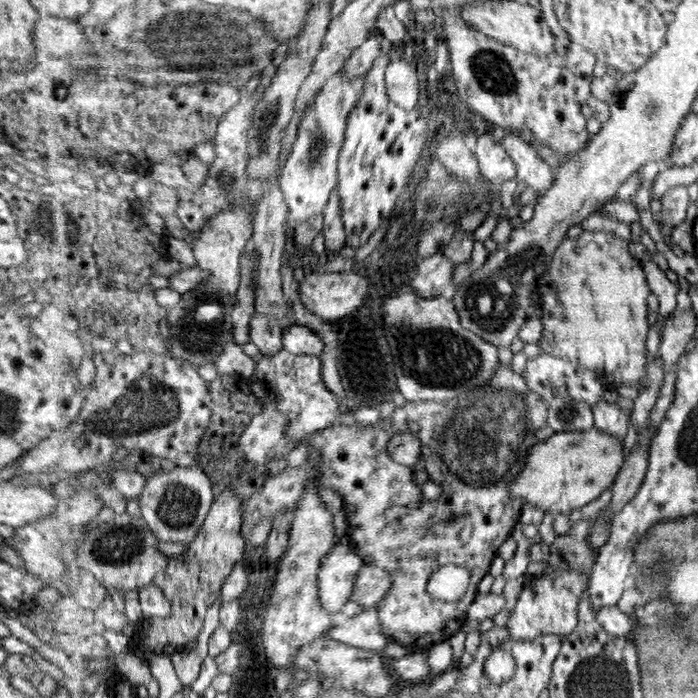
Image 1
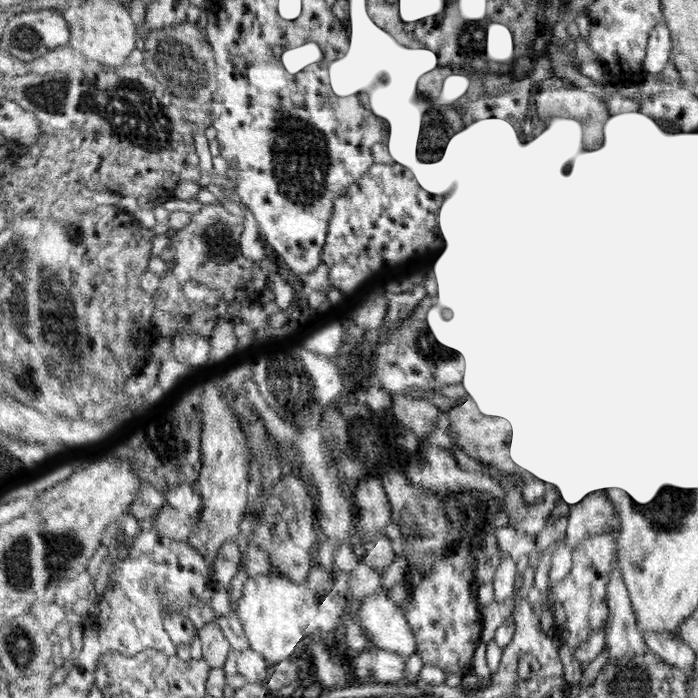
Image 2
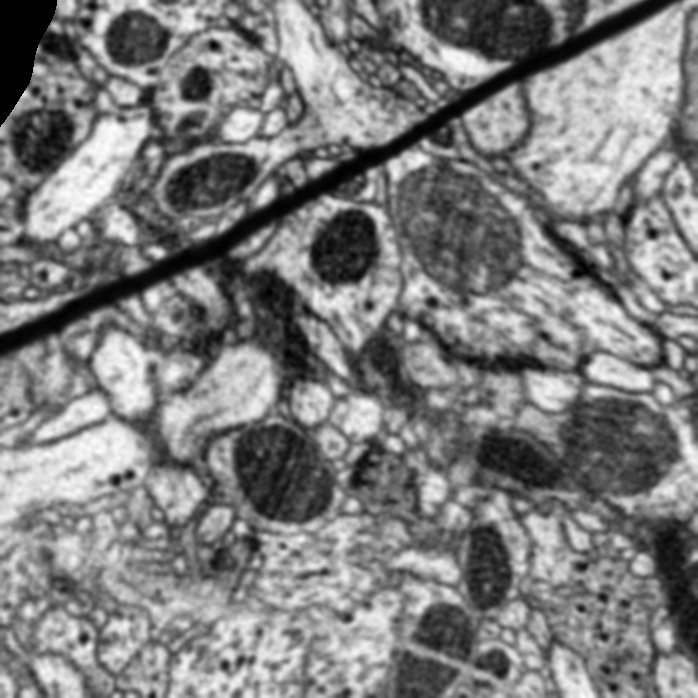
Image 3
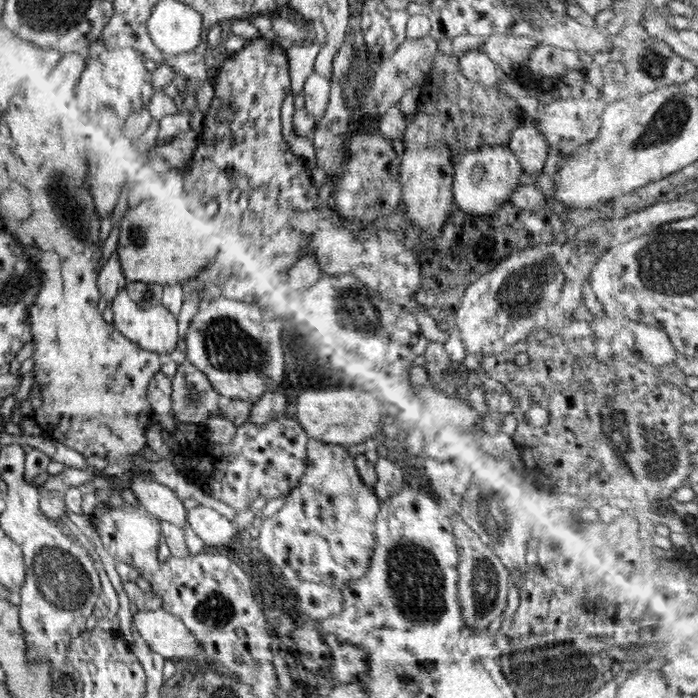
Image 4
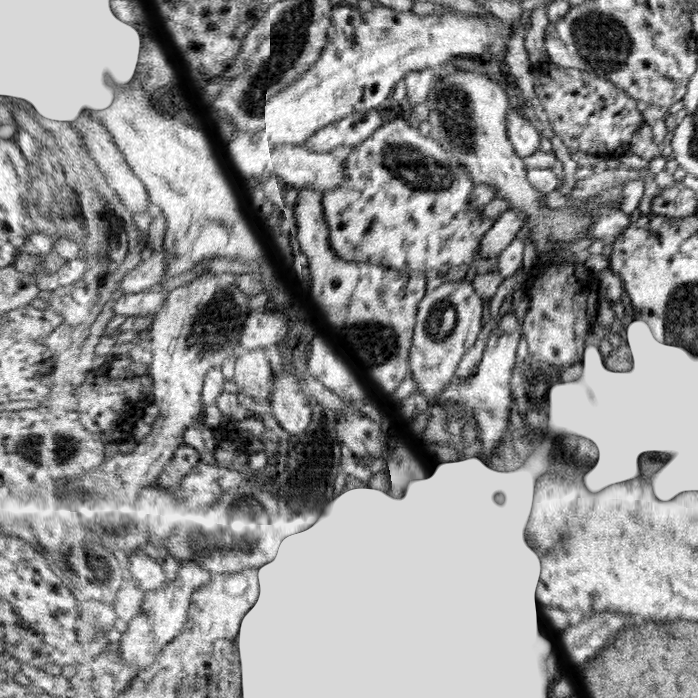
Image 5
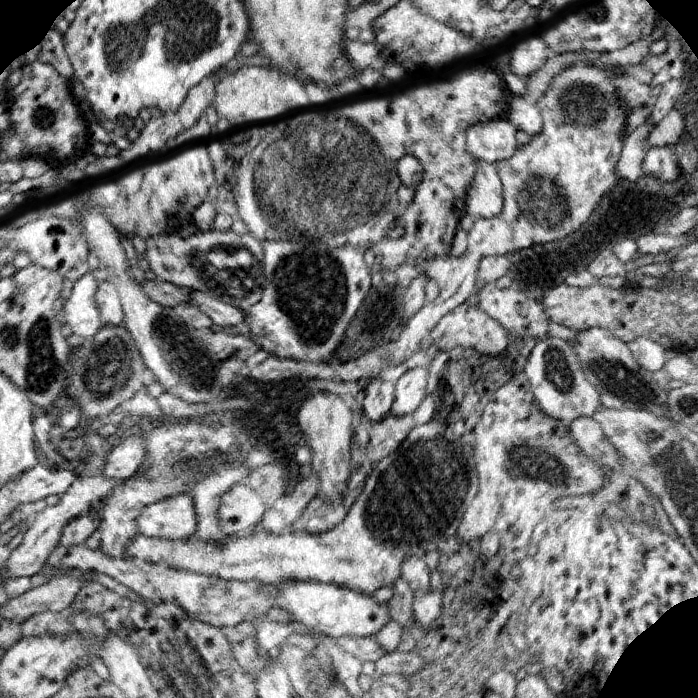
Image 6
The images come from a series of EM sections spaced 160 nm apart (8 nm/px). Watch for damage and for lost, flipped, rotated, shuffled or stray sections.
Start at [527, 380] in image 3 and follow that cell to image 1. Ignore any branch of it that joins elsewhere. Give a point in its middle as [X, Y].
[340, 570]

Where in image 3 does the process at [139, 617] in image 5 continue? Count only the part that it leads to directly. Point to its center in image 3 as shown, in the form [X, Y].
[574, 684]

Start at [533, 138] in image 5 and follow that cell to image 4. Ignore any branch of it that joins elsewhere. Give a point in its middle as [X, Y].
[160, 502]

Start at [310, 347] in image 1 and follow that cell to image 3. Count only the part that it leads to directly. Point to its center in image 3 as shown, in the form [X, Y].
[309, 402]

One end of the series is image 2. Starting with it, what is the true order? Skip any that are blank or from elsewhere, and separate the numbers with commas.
2, 4, 1, 6, 3, 5

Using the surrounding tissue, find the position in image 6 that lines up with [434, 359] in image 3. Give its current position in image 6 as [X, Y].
[428, 260]

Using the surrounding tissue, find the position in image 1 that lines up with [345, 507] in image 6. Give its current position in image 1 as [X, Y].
[247, 266]

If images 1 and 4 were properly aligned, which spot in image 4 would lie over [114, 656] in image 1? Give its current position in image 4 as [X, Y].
[582, 36]

